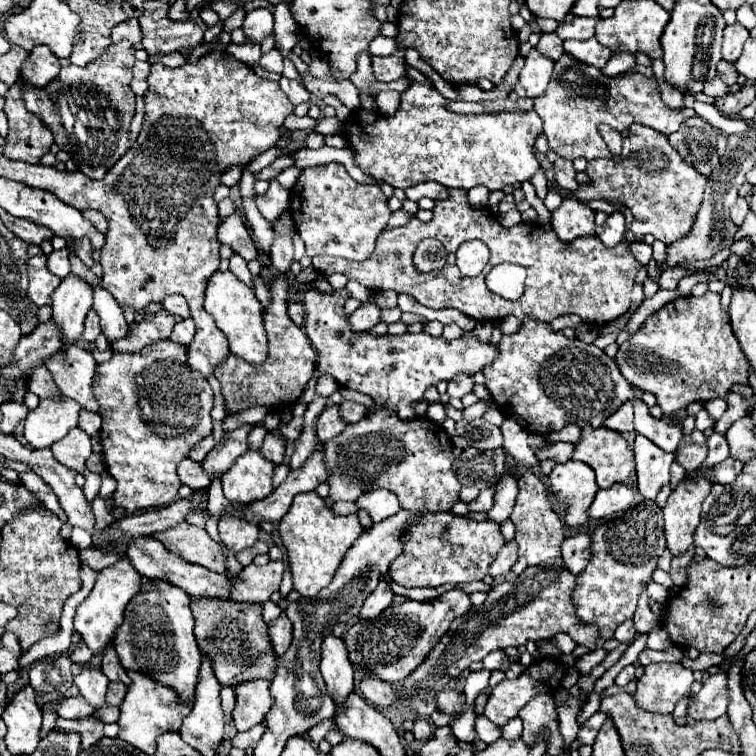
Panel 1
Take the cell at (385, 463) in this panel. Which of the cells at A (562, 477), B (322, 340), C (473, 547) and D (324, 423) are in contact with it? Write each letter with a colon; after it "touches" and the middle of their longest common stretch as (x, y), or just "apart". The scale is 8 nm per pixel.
A: apart
B: touches (386, 406)
C: touches (437, 511)
D: touches (336, 435)

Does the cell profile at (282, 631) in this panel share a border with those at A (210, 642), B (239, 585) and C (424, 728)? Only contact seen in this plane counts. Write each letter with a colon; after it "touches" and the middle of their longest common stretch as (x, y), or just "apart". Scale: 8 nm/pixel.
A: touches (271, 644)
B: apart
C: apart

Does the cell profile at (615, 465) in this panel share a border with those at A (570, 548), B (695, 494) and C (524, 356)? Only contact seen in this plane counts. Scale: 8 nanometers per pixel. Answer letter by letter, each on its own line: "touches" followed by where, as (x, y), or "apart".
A: apart
B: apart
C: touches (592, 426)

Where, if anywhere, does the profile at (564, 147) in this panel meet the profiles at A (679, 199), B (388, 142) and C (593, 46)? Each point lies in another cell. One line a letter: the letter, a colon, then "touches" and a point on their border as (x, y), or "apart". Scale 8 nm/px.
A: touches (648, 126)
B: touches (540, 118)
C: touches (582, 62)

